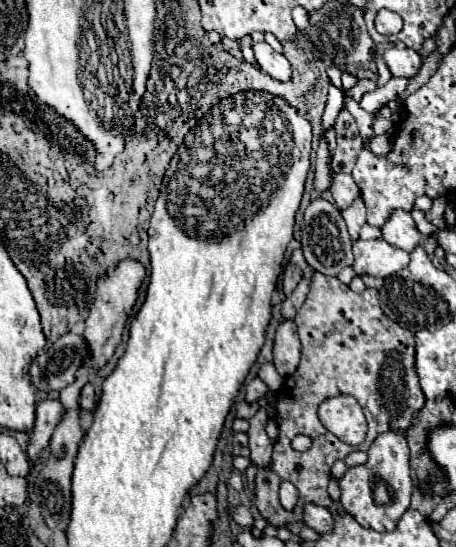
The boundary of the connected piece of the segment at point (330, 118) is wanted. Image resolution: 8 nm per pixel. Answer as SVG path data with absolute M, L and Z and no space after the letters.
M329 86L329 98L327 98L327 106L325 106L325 112L323 112L325 130L335 126L335 118L341 110L343 110L343 92L337 90L335 86Z

